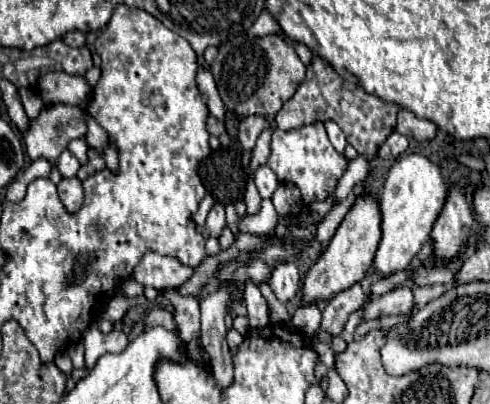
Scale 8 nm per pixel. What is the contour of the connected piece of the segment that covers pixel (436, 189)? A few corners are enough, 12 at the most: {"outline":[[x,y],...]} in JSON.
{"outline":[[399,158],[379,196],[373,270],[403,270],[447,198],[439,168]]}

